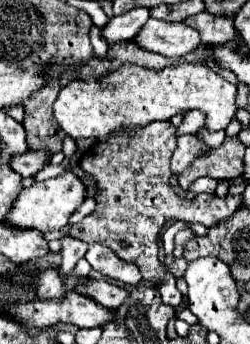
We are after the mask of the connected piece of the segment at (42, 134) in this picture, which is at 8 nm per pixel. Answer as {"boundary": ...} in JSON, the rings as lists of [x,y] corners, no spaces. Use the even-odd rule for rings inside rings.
{"boundary":[[[67,70],[62,75],[60,82],[54,78],[50,84],[34,92],[26,104],[26,120],[24,120],[24,130],[26,130],[26,142],[28,150],[46,150],[50,154],[63,151],[65,157],[71,158],[77,151],[75,140],[66,136],[60,128],[58,122],[54,120],[52,114],[52,104],[60,92],[60,86],[66,86],[77,74],[73,70]],[[62,140],[63,148],[62,148]]]}

